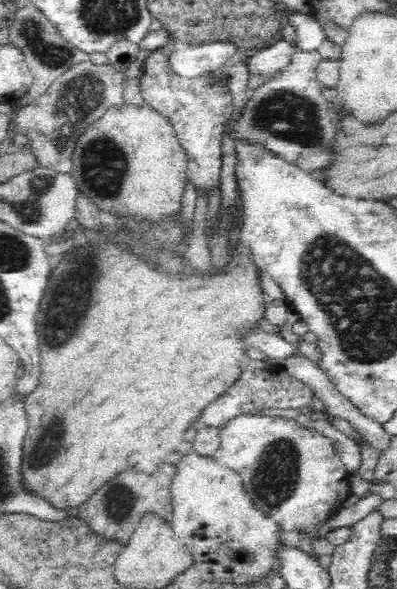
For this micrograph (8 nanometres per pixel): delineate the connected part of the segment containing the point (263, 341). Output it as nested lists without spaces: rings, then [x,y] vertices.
[[[260,328],[252,330],[247,335],[247,345],[258,348],[260,352],[264,352],[268,359],[276,359],[276,361],[286,361],[286,359],[294,359],[300,355],[298,348],[286,342],[279,334],[269,334],[261,331]]]

